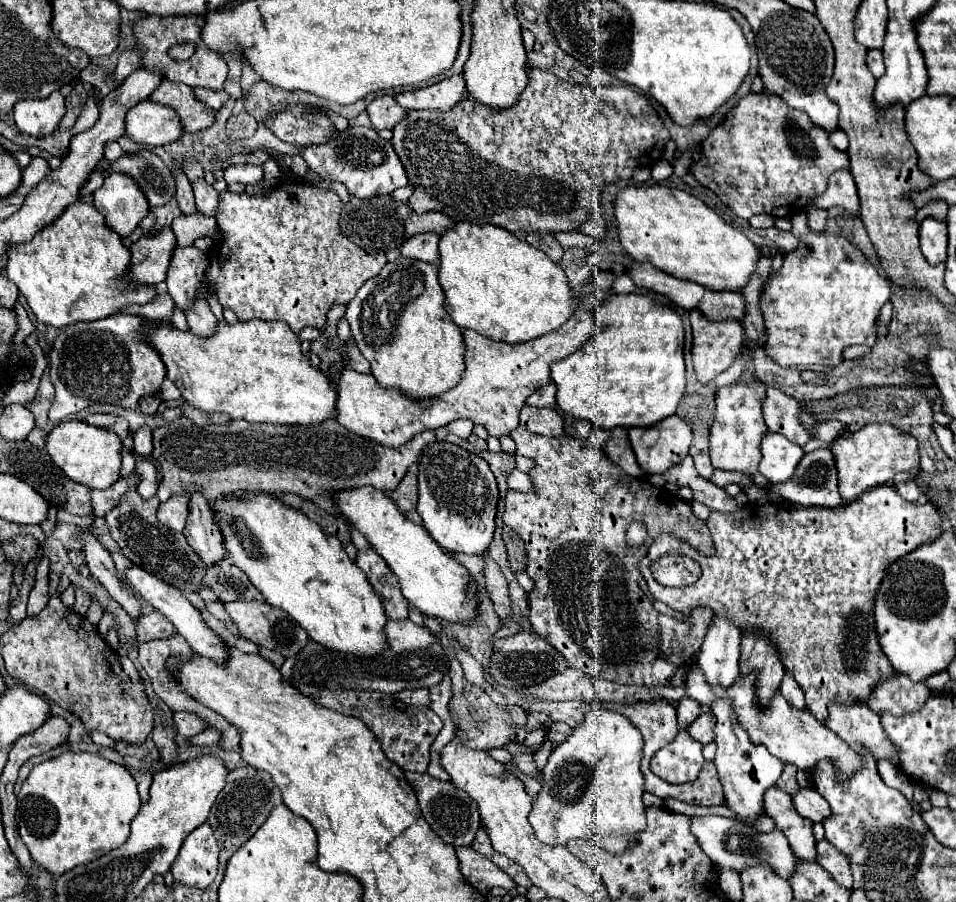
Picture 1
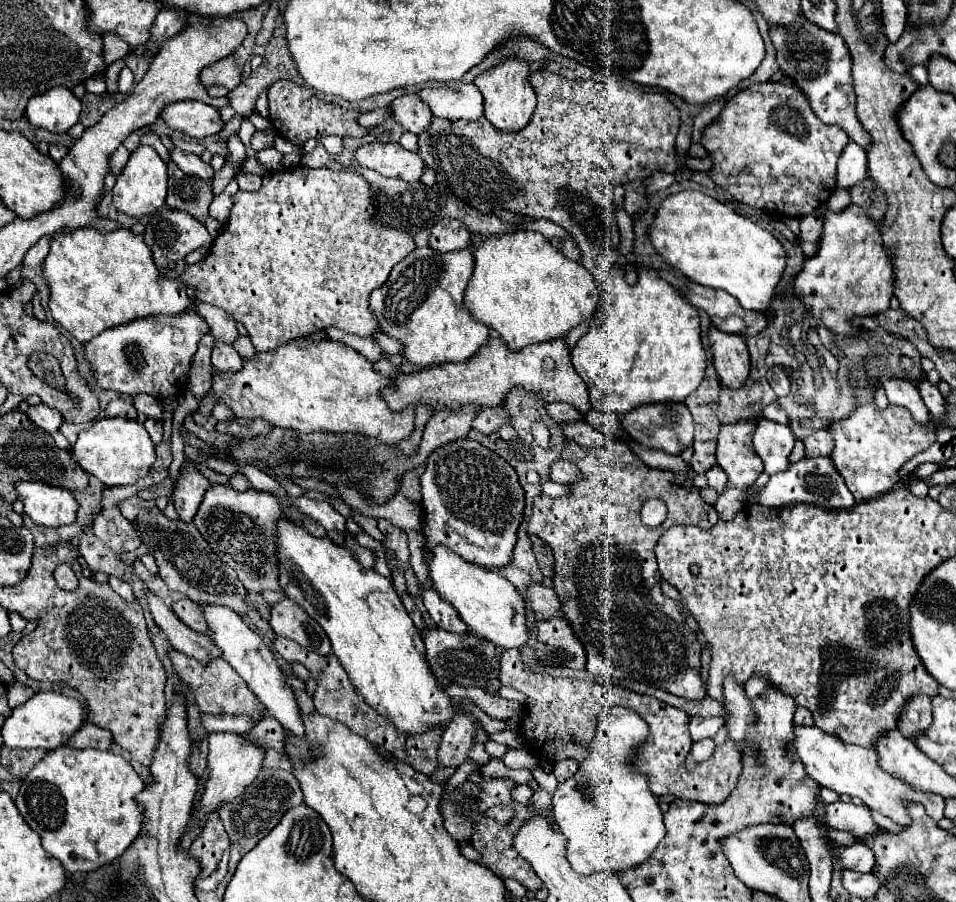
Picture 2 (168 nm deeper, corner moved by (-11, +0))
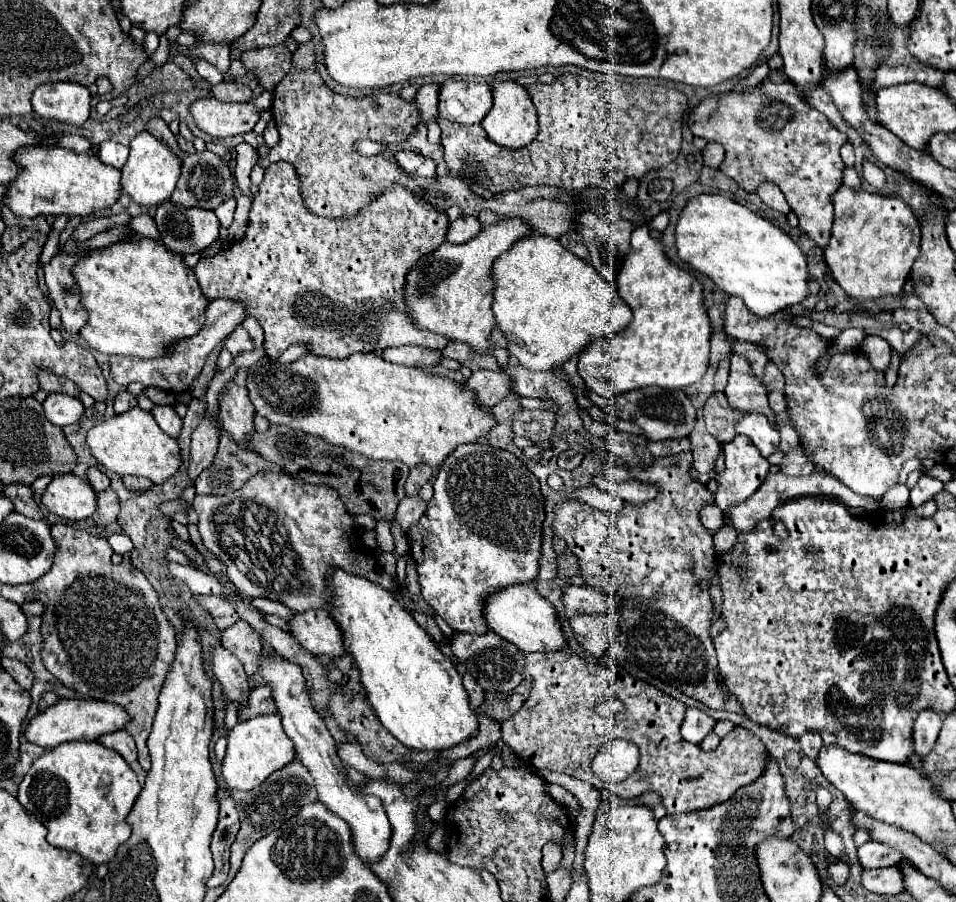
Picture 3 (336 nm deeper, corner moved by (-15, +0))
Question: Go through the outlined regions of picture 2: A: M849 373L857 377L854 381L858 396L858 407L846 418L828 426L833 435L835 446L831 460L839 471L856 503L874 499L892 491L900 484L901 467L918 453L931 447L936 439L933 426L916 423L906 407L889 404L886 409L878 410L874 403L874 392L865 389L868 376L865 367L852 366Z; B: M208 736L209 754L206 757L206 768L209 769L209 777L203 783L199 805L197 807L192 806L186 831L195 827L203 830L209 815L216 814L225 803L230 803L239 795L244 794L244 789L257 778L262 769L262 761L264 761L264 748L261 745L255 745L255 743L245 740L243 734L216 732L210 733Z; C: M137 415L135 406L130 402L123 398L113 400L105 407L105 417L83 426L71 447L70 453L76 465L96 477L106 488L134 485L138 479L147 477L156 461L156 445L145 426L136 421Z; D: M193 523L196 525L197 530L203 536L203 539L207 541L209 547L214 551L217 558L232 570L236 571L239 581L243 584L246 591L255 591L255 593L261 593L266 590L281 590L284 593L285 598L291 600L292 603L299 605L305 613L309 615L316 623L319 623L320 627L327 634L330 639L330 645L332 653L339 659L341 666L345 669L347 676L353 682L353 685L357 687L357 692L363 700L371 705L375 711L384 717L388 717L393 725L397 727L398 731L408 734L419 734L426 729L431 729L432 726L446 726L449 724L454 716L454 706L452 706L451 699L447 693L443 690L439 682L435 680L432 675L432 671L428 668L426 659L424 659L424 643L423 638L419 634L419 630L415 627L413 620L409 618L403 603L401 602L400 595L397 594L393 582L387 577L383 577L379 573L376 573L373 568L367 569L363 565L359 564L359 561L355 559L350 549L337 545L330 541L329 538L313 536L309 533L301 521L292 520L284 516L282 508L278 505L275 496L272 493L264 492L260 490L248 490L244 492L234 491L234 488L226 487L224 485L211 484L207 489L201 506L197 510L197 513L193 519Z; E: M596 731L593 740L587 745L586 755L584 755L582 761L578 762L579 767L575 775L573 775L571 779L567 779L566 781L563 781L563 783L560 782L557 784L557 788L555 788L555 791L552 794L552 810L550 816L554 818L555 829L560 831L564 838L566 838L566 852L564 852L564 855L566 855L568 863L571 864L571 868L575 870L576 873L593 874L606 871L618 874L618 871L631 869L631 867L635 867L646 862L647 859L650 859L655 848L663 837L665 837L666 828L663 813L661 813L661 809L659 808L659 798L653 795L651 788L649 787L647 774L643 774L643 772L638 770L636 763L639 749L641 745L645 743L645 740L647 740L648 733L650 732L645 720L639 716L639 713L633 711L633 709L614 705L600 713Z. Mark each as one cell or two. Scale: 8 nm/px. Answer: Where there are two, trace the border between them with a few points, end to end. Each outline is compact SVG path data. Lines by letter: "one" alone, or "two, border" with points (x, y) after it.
A: one
B: one
C: two, border (105, 416), (122, 416), (135, 420)
D: two, border (284, 517), (274, 524), (273, 529), (277, 581), (280, 589)
E: one

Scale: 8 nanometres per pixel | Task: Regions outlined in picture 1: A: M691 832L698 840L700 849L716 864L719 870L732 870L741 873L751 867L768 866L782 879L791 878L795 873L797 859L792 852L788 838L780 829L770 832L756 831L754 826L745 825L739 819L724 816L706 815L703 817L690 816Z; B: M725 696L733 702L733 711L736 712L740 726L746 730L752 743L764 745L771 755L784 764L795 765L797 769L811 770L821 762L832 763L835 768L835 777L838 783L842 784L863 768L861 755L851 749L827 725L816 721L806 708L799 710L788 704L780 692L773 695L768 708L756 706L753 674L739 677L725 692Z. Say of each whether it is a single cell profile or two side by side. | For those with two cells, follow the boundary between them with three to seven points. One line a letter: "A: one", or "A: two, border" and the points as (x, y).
A: one
B: one

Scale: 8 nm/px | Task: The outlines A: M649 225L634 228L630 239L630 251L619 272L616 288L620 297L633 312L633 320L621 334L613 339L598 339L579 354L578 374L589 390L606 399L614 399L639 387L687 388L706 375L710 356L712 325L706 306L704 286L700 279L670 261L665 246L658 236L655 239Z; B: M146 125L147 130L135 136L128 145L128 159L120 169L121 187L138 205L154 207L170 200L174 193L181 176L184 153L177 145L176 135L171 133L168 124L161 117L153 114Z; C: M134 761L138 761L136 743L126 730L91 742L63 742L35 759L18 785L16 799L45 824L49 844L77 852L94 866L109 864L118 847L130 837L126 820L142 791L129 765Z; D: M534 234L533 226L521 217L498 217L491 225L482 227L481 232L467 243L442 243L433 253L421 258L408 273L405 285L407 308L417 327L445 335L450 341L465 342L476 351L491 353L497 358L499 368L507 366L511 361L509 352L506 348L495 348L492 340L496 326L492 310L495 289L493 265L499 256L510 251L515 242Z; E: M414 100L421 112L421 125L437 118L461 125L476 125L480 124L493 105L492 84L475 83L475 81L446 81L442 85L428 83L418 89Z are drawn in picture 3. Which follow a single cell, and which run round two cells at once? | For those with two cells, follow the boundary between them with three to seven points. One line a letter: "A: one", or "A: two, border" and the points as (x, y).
A: one
B: two, border (146, 131), (162, 140), (181, 158)
C: two, border (97, 741), (108, 748), (116, 750), (128, 764)
D: one
E: two, border (442, 85), (438, 91), (438, 117)

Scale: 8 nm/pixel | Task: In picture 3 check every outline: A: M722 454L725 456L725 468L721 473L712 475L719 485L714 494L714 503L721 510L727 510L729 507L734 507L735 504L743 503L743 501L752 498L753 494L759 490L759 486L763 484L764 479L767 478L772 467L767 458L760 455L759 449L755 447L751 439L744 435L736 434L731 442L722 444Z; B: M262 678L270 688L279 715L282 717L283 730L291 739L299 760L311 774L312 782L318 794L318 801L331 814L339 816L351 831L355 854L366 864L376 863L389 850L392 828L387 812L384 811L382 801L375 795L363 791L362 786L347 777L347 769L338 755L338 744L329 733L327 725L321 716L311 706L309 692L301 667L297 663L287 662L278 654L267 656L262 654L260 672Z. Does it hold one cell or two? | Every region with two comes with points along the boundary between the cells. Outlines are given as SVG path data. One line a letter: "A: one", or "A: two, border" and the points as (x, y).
A: one
B: one

